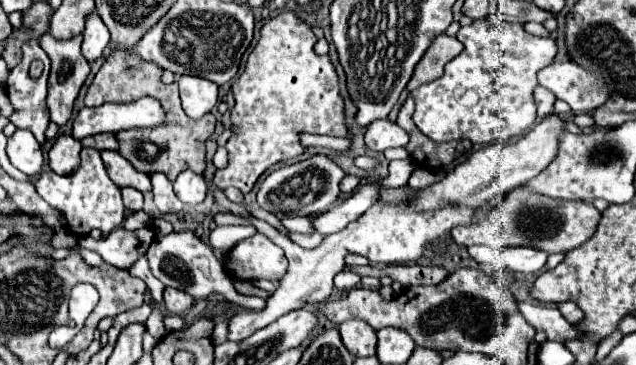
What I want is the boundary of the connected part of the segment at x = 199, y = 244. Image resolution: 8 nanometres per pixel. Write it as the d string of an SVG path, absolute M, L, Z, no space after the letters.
M190 229L172 231L164 237L154 239L154 243L148 247L146 257L150 261L150 269L152 269L154 277L158 277L166 287L176 287L180 291L188 291L188 295L192 295L194 299L218 293L218 295L224 295L226 301L240 305L244 309L262 309L264 307L264 299L252 297L252 295L242 295L236 291L232 279L226 275L222 263L214 255L212 247L208 243L204 243Z

